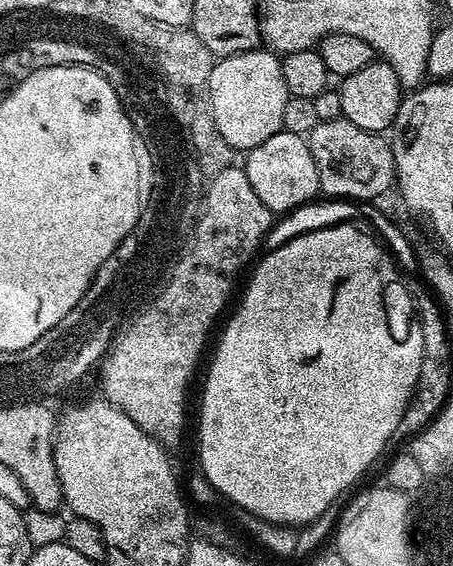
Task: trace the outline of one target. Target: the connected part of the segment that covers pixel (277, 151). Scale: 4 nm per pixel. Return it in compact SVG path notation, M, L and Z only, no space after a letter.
M286 131L271 135L267 143L259 143L259 147L248 150L244 154L243 168L247 175L247 183L259 199L274 215L285 215L301 206L308 206L313 196L321 193L319 187L319 171L315 171L315 159L311 159L309 142L304 136Z

